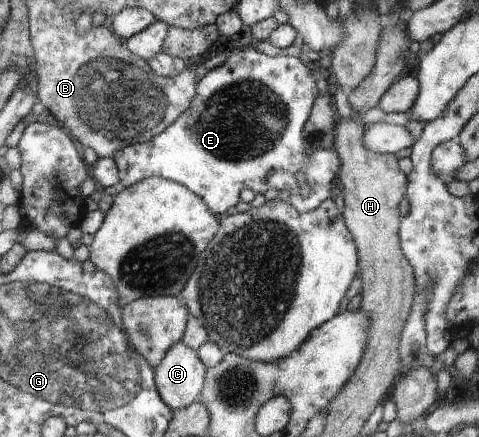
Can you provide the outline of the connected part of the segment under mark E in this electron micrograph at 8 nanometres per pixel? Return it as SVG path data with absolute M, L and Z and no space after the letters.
M253 45L231 52L223 65L198 80L191 105L171 125L148 142L129 144L115 151L112 158L118 167L119 184L129 187L151 176L176 181L198 195L217 217L227 214L241 201L239 193L245 188L255 194L264 194L268 189L289 191L289 202L299 213L319 207L329 198L340 163L333 147L312 150L303 137L303 126L319 94L313 71L299 58L268 56Z

